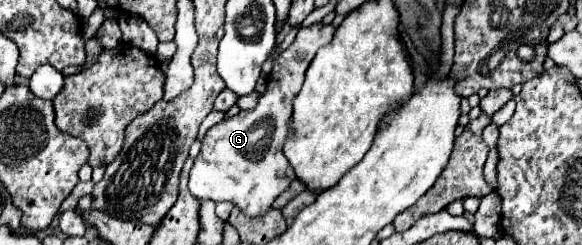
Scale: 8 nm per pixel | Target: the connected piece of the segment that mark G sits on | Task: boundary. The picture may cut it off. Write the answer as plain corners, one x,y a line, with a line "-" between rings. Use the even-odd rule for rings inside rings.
324,23
302,27
292,45
274,59
267,79
266,93
258,105
252,111
240,111
236,117
208,129
202,141
202,149
194,159
189,174
188,189
196,199
232,201
248,217
252,217
264,215
274,199
284,189
288,189
288,185
294,181
294,173
288,159
284,157
282,145
288,137
292,99
298,95
304,83
304,73
316,51
332,41
334,31
336,29
332,25

